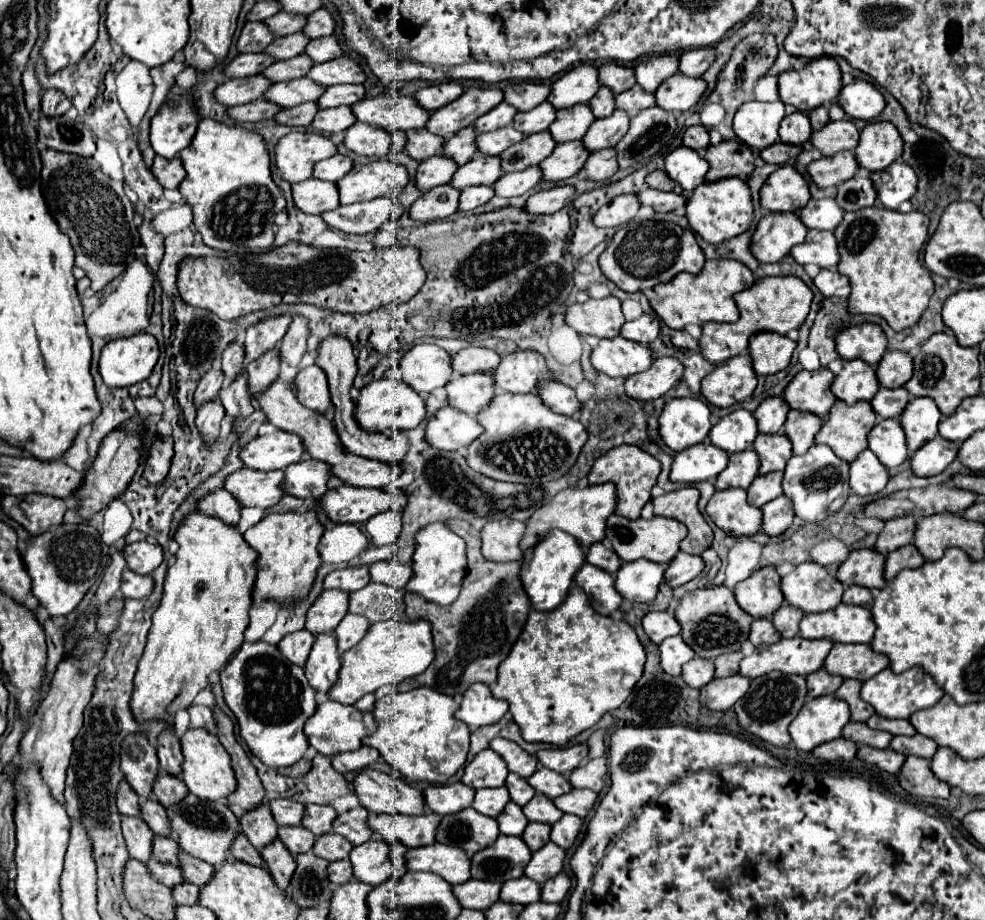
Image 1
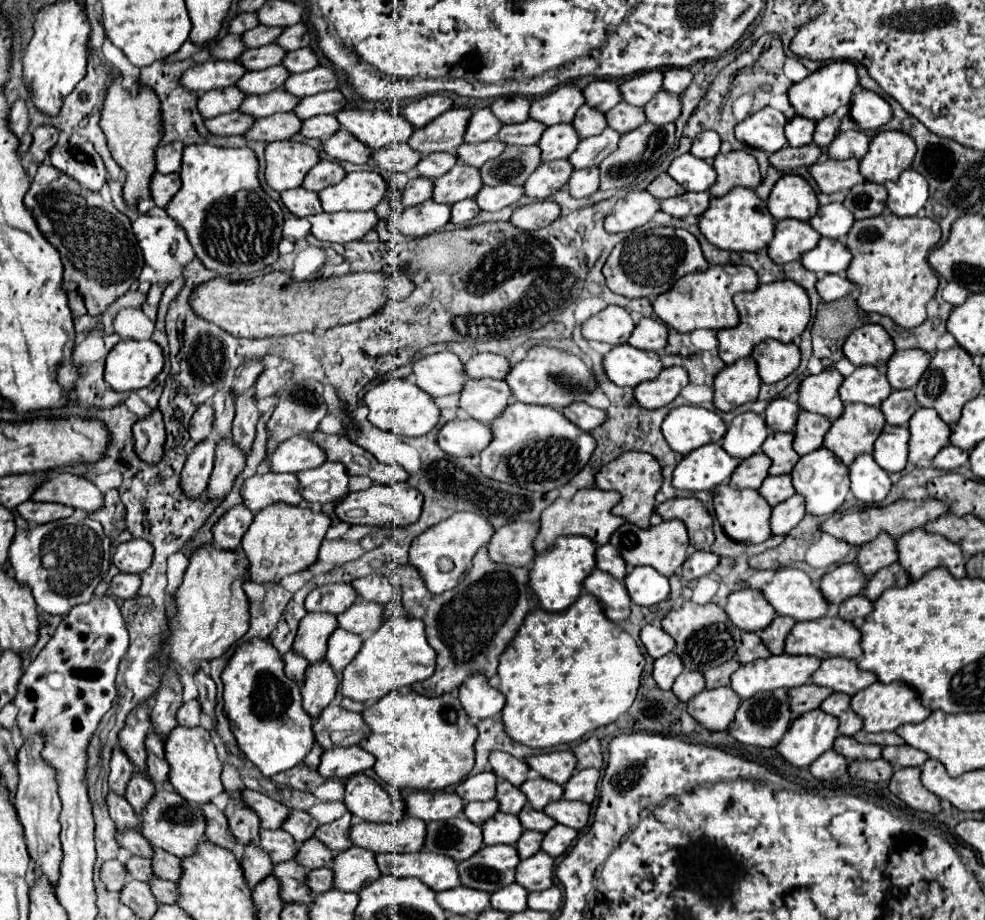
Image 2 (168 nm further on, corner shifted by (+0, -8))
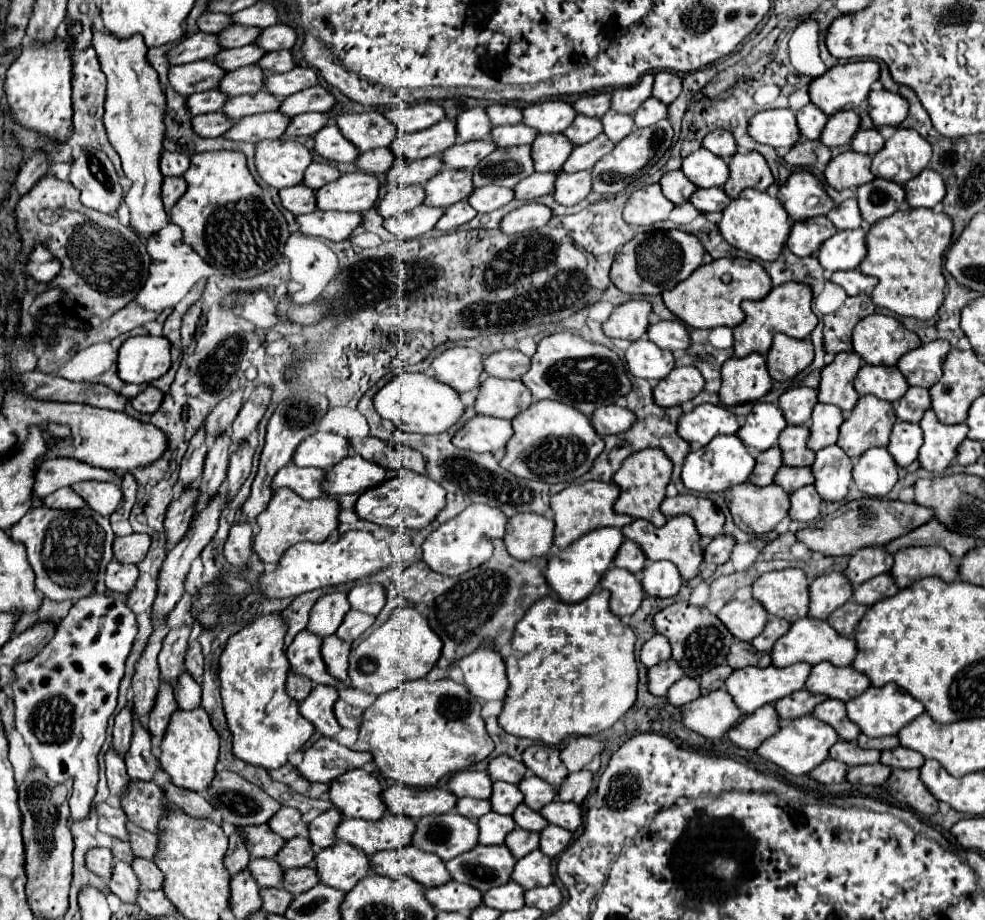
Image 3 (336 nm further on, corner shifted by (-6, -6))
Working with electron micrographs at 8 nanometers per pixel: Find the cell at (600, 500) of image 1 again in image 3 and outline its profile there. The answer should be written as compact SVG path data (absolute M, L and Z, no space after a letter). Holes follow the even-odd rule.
M583 482L583 484L573 484L565 488L563 492L555 494L551 498L551 510L553 510L553 520L555 520L555 544L559 548L567 548L571 542L581 538L583 534L603 528L603 526L615 526L623 528L631 524L631 516L621 516L613 510L615 500L619 498L619 486L615 482Z

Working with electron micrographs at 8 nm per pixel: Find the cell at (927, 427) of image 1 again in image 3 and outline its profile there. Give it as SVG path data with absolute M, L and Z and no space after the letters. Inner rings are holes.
M927 410L923 420L919 422L925 434L925 442L919 450L919 464L929 472L943 472L957 458L959 444L967 438L967 424L941 424L933 410Z

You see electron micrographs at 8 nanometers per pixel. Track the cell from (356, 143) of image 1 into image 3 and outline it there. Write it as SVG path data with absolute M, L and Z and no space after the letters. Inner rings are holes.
M327 124L323 126L315 136L315 146L313 150L317 154L321 154L327 160L333 162L353 162L359 152L355 152L355 146L351 146L351 142L347 142L347 138L343 138L339 134L339 128L335 124Z

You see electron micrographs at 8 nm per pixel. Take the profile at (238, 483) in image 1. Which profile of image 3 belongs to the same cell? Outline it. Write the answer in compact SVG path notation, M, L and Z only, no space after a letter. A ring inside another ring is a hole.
M295 464L285 466L283 470L279 470L273 478L273 490L277 488L291 488L297 494L301 494L301 498L305 500L313 500L323 496L323 486L319 488L319 482L323 484L325 480L325 472L319 468L299 468Z

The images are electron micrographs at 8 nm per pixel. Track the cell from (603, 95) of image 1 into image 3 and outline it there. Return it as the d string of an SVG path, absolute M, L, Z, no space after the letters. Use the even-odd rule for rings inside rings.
M577 116L573 120L573 124L563 134L569 138L569 142L573 146L579 146L579 144L585 144L585 142L591 142L601 132L603 132L603 124L597 118L581 118L581 116Z

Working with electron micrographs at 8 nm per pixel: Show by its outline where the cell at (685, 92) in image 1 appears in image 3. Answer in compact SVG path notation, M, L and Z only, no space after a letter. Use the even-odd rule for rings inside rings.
M647 98L639 110L633 114L635 126L637 128L645 128L645 126L653 126L655 122L667 118L667 108L661 102L655 102L655 98Z

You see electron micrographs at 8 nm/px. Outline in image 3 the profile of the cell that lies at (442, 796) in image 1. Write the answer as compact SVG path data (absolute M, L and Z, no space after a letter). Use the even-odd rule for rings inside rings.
M401 782L389 786L381 794L385 806L393 814L419 820L427 814L445 814L455 810L457 798L443 788L411 788Z

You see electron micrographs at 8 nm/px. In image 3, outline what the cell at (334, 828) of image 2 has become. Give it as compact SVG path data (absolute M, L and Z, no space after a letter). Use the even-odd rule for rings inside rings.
M329 808L327 812L319 814L315 820L311 820L307 824L307 832L309 832L309 842L313 844L313 848L323 850L325 846L331 846L337 842L335 838L335 828L341 822L341 814L335 808Z

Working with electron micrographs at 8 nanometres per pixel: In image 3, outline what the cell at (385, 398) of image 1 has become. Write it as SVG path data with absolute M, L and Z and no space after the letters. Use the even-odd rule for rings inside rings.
M403 372L395 376L389 384L385 384L377 396L375 396L375 410L381 418L391 420L397 428L403 432L417 432L417 434L439 434L447 428L451 428L461 414L465 412L465 406L459 398L459 392L451 386L439 382L433 376L427 374L409 374Z

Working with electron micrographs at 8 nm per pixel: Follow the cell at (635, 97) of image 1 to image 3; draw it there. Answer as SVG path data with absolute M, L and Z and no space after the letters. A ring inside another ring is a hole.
M609 110L603 118L601 118L601 124L603 124L603 132L607 134L607 138L611 142L619 142L623 140L631 130L633 130L633 116L629 114L615 114L613 110Z

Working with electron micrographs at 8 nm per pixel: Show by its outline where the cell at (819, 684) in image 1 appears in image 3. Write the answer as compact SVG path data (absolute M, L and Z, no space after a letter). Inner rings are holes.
M797 690L795 694L789 694L787 698L781 698L779 702L775 702L775 710L777 710L779 720L785 724L785 722L791 722L795 718L811 714L811 710L825 700L827 698L811 694L807 690Z

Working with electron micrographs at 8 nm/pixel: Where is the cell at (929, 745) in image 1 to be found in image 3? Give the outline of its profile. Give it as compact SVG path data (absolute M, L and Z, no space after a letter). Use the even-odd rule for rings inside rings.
M895 748L895 750L885 750L881 752L881 762L885 766L891 768L903 768L903 770L911 770L911 768L921 768L923 764L923 756L919 752L913 752L909 748Z

